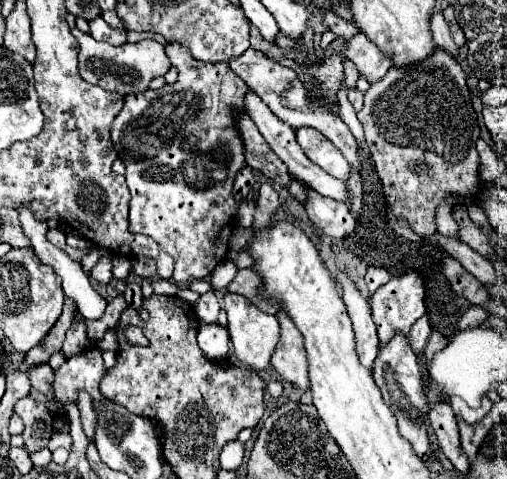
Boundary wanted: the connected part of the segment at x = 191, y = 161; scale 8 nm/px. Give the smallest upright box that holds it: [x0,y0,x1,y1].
[110,42,250,284]

